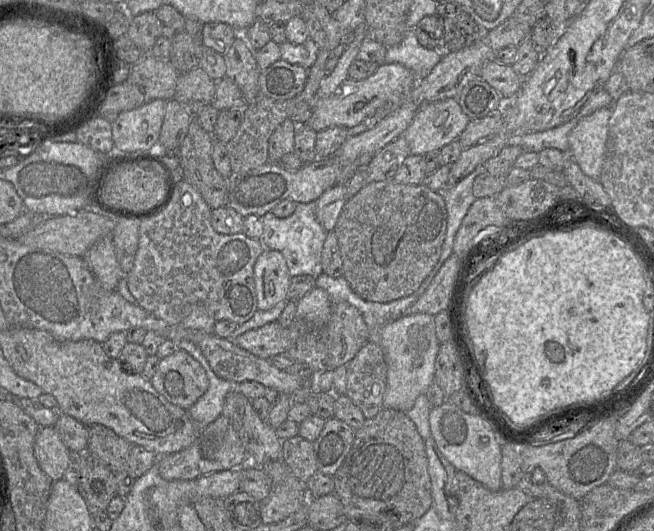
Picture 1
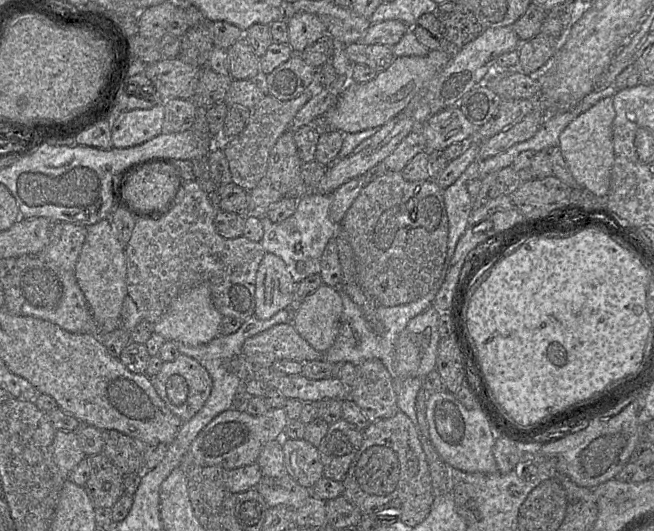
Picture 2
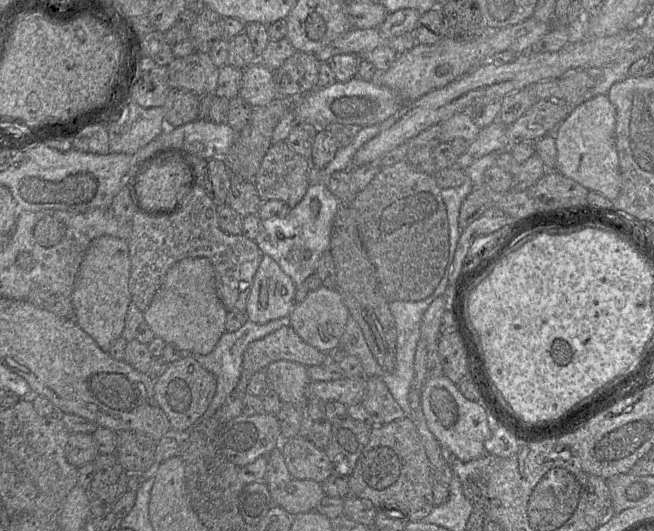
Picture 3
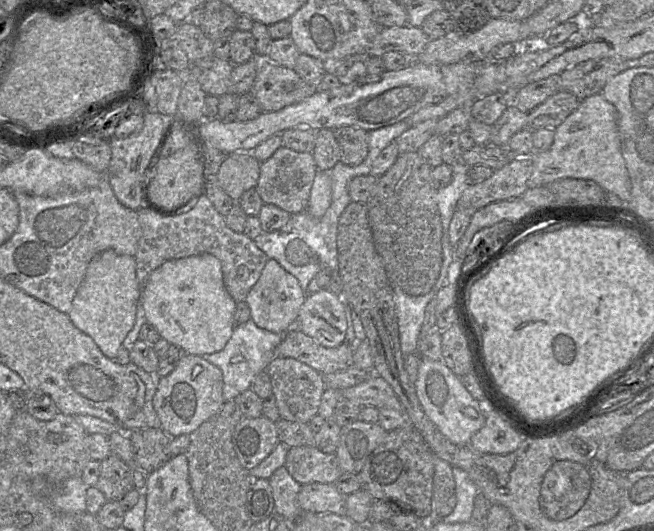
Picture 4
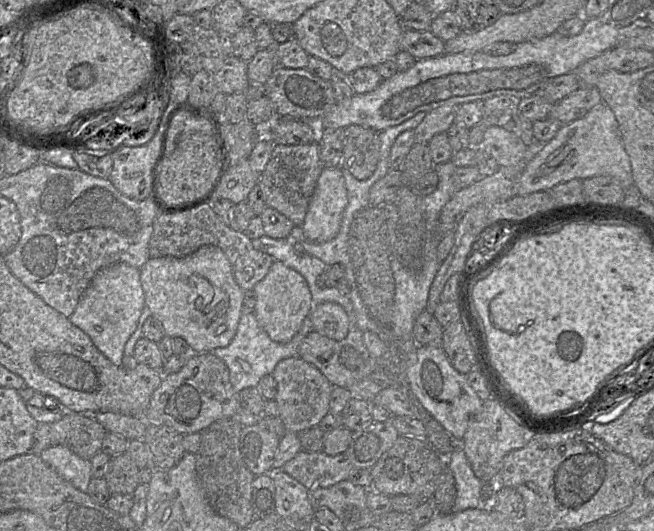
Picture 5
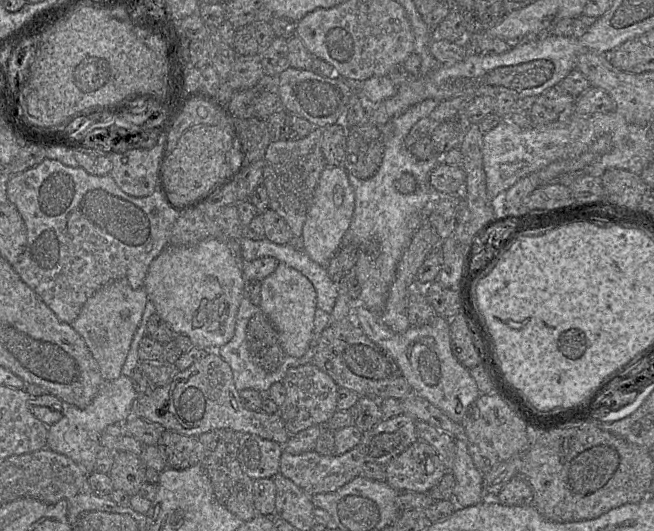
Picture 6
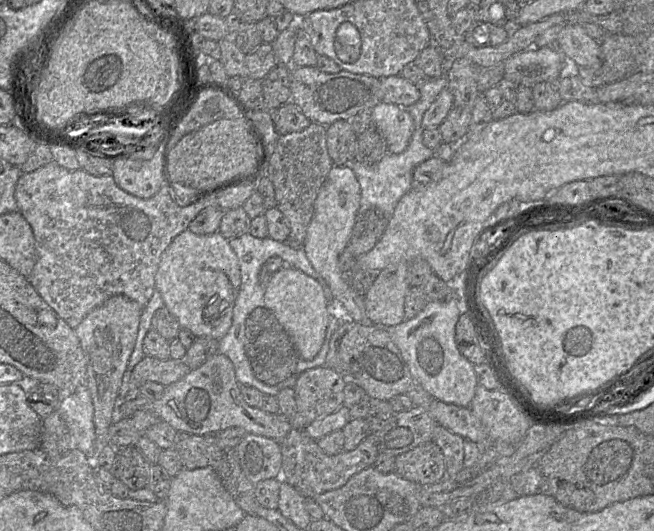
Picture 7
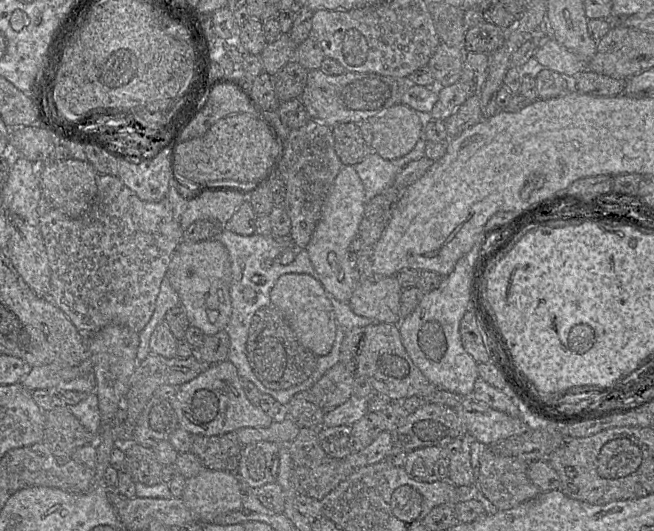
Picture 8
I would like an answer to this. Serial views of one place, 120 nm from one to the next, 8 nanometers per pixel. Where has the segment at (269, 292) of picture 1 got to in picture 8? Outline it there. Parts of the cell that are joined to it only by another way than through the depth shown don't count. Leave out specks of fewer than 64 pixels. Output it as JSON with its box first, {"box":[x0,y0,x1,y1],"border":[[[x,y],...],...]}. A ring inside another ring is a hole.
{"box":[270,274,338,357],"border":[[[284,274],[273,286],[270,300],[271,305],[284,315],[303,346],[318,357],[331,351],[338,324],[327,292],[317,278],[309,274]]]}

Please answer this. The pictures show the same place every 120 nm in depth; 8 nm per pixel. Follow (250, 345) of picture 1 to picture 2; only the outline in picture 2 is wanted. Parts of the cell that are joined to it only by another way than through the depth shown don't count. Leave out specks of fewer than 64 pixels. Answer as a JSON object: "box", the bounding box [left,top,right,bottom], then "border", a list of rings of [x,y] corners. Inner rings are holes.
{"box":[241,323,324,367],"border":[[[292,323],[276,324],[246,339],[241,353],[254,367],[272,367],[279,360],[320,360],[324,354],[305,341]]]}

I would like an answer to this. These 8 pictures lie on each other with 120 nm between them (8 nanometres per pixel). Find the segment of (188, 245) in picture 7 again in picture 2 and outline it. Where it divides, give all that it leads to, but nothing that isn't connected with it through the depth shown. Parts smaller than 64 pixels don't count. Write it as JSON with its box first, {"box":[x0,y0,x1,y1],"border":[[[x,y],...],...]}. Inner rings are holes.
{"box":[152,281,223,346],"border":[[[204,281],[182,291],[171,302],[160,319],[152,325],[152,330],[153,333],[163,336],[168,341],[198,346],[210,342],[219,335],[219,327],[223,317],[212,302],[209,283]]]}

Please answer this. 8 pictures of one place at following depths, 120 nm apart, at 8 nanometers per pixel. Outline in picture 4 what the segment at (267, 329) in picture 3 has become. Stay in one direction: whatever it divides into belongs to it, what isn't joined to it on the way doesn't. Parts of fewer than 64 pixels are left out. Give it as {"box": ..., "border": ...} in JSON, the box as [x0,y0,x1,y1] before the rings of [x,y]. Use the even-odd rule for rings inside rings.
{"box":[202,318,300,402],"border":[[[250,318],[245,323],[235,325],[230,339],[221,351],[202,354],[203,359],[217,366],[222,372],[224,402],[234,400],[239,394],[250,389],[255,377],[260,372],[265,371],[269,363],[276,358],[276,347],[288,332],[296,330],[300,330],[300,323],[297,319],[288,326],[286,331],[273,333],[257,327]]]}

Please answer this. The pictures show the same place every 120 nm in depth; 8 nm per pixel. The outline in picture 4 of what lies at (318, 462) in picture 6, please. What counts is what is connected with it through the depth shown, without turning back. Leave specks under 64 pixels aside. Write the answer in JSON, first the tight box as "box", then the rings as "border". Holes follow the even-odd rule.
{"box":[284,446,342,485],"border":[[[316,446],[290,447],[284,466],[300,485],[335,483],[342,474],[336,454],[323,453]]]}

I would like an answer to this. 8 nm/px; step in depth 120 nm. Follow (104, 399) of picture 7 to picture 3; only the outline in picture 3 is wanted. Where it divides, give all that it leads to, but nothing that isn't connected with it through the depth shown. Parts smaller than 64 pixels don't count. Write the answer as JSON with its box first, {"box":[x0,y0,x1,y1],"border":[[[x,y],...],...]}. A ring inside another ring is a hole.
{"box":[71,235,132,352],"border":[[[102,235],[89,244],[76,276],[71,294],[74,320],[105,352],[109,352],[125,326],[128,306],[132,301],[130,268],[128,241]]]}

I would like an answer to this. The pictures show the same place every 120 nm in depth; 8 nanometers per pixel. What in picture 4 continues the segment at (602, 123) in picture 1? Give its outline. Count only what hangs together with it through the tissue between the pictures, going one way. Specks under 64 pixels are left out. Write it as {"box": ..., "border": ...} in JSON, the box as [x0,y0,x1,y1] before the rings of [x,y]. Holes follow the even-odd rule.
{"box":[529,93,631,200],"border":[[[601,93],[581,100],[578,108],[555,128],[552,146],[531,157],[533,172],[529,187],[543,187],[559,179],[583,179],[596,182],[605,192],[630,200],[631,181],[620,149],[617,111]]]}

